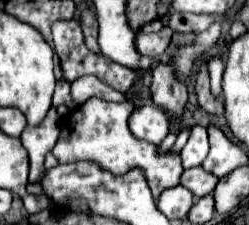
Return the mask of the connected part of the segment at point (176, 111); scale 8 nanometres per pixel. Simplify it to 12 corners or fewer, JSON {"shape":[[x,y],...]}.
{"shape":[[171,64],[151,70],[151,100],[169,116],[169,130],[183,130],[187,88]]}

